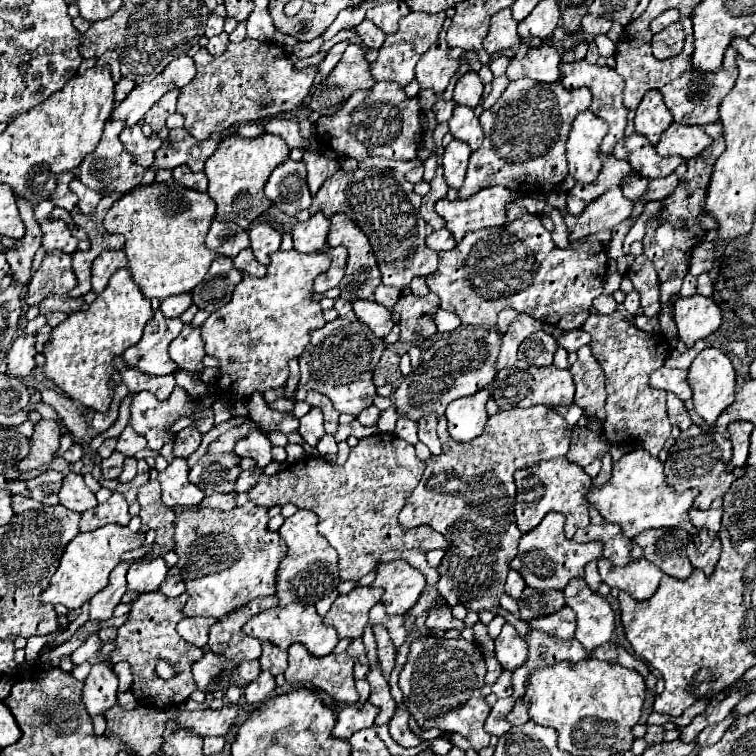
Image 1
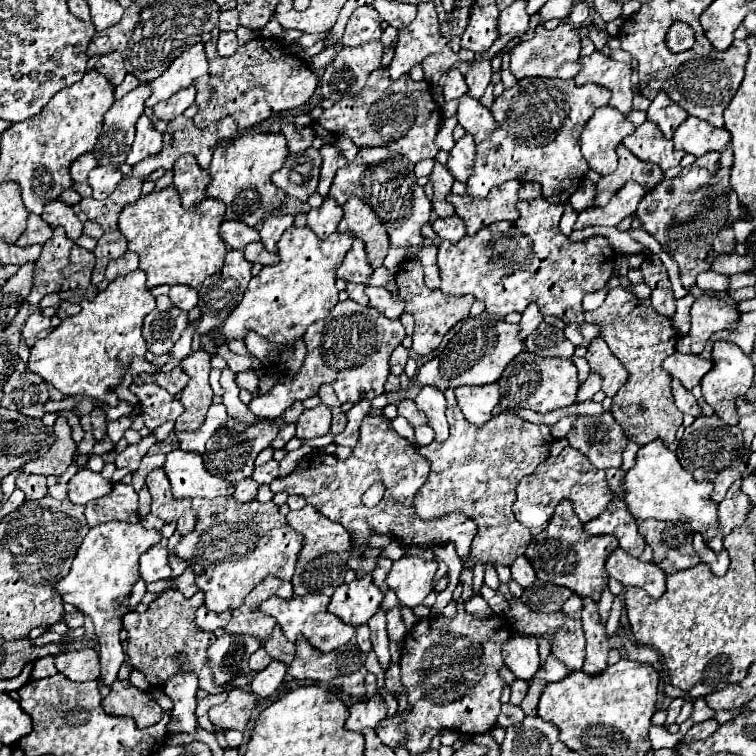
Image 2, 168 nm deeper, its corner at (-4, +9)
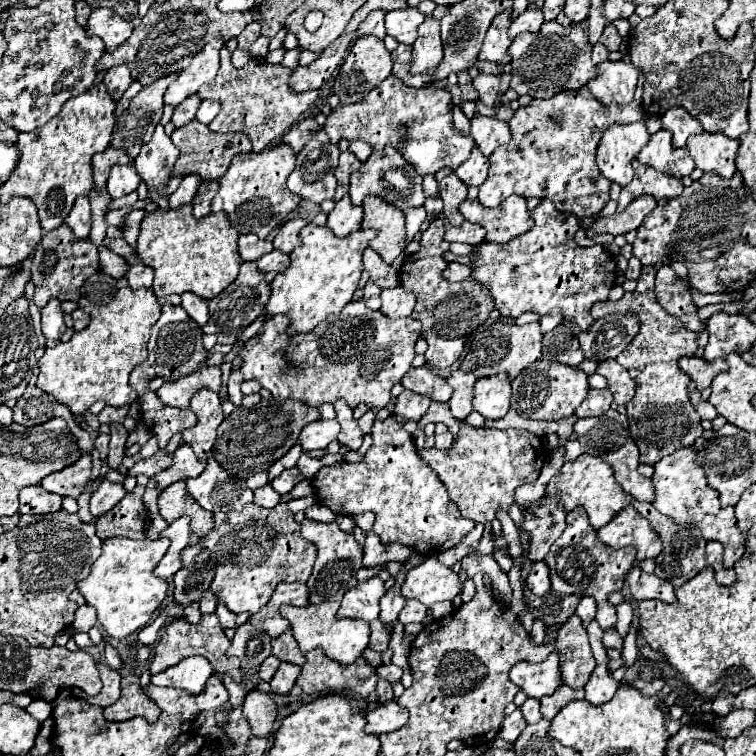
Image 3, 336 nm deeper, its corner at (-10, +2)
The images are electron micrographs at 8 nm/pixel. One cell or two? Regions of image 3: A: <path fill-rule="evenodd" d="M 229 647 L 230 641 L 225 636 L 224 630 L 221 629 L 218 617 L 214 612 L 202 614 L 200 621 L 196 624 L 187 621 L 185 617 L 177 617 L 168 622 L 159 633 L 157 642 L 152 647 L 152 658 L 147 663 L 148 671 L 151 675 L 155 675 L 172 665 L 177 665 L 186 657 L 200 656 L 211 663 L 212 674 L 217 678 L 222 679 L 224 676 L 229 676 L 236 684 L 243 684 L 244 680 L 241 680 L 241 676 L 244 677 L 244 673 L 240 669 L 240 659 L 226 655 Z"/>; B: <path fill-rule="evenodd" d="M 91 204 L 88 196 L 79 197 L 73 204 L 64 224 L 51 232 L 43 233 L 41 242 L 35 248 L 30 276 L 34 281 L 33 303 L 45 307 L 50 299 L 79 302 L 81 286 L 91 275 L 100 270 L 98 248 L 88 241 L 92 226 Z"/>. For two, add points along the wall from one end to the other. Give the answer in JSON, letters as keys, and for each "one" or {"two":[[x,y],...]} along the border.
{"A":"one","B":{"two":[[63,224],[69,227],[76,238],[87,239]]}}

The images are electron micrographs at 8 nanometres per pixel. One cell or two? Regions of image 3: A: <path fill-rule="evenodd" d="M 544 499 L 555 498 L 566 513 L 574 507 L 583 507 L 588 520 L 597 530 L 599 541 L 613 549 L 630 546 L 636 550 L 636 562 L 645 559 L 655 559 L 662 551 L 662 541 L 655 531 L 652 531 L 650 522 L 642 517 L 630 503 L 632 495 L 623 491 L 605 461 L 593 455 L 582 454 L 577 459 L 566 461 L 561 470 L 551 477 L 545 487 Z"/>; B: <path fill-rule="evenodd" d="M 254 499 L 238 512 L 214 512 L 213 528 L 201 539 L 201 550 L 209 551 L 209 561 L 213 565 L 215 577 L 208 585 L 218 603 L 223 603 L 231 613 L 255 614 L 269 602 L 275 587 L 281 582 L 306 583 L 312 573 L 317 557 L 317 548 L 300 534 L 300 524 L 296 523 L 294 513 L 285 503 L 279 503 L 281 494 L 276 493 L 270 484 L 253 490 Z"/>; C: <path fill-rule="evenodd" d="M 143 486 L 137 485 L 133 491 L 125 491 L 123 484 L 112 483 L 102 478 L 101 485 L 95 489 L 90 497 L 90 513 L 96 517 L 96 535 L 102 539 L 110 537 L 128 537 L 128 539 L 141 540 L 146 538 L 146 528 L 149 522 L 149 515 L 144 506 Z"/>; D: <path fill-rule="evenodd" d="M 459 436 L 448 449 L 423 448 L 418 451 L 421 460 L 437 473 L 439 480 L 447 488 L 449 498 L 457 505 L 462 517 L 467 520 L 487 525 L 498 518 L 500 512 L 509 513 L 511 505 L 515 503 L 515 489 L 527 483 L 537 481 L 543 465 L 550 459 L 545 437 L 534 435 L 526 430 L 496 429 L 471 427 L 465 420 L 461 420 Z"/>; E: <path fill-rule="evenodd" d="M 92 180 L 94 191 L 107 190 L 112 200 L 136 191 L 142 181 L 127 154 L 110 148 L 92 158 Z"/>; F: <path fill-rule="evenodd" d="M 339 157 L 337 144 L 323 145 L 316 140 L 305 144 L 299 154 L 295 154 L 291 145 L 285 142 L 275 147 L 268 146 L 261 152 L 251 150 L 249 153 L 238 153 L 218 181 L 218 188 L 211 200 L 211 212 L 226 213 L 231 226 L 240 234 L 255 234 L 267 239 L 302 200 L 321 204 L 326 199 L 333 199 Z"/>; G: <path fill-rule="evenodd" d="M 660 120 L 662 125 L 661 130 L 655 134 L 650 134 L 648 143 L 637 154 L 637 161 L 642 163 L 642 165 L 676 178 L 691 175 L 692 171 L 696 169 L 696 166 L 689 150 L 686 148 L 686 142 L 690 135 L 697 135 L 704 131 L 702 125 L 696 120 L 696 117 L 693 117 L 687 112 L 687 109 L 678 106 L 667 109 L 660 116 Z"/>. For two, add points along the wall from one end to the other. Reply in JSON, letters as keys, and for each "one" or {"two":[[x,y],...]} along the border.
{"A":{"two":[[629,506],[619,510],[597,530]]},"B":{"two":[[253,502],[265,507],[271,507],[279,503]]},"C":{"two":[[127,493],[110,509],[96,518]]},"D":"one","E":{"two":[[131,164],[115,165],[108,173],[105,182],[106,189]]},"F":{"two":[[296,154],[294,166],[286,179],[285,185],[302,199]]},"G":{"two":[[661,128],[671,135],[671,142],[676,147],[685,147]]}}

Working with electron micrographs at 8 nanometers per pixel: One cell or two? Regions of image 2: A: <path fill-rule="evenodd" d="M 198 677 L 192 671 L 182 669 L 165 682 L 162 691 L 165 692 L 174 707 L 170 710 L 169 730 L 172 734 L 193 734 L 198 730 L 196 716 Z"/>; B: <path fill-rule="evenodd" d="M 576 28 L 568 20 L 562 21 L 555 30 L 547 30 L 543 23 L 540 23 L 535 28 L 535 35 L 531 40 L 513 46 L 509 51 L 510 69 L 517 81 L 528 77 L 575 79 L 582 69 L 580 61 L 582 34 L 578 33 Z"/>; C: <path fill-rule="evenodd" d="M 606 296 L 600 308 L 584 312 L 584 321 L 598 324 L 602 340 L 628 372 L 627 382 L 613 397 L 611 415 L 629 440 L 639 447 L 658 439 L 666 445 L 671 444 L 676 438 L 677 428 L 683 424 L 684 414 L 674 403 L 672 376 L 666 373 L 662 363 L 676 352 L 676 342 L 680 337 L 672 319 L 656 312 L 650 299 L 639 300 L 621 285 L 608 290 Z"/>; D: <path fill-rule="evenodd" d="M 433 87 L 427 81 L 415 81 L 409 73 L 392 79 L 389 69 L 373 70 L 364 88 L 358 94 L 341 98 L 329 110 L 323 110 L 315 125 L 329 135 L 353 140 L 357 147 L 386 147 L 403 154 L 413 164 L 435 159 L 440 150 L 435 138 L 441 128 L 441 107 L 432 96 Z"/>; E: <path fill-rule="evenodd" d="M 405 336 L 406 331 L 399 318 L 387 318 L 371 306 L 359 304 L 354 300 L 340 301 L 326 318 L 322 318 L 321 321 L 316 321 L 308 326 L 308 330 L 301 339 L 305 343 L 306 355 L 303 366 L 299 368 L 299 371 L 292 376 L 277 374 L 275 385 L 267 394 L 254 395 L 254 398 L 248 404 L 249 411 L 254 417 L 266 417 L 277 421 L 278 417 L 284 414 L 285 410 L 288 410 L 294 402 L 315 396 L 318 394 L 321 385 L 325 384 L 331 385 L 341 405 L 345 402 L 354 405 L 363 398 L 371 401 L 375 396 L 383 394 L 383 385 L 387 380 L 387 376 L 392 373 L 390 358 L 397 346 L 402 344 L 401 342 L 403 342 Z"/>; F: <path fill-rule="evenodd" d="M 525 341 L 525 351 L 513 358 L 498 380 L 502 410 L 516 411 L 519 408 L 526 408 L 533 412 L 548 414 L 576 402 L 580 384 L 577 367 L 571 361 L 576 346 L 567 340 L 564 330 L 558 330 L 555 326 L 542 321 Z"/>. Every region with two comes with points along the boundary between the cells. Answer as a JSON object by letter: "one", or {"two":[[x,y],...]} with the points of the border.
{"A":"one","B":"one","C":"one","D":"one","E":"one","F":{"two":[[525,350],[539,356],[570,358]]}}

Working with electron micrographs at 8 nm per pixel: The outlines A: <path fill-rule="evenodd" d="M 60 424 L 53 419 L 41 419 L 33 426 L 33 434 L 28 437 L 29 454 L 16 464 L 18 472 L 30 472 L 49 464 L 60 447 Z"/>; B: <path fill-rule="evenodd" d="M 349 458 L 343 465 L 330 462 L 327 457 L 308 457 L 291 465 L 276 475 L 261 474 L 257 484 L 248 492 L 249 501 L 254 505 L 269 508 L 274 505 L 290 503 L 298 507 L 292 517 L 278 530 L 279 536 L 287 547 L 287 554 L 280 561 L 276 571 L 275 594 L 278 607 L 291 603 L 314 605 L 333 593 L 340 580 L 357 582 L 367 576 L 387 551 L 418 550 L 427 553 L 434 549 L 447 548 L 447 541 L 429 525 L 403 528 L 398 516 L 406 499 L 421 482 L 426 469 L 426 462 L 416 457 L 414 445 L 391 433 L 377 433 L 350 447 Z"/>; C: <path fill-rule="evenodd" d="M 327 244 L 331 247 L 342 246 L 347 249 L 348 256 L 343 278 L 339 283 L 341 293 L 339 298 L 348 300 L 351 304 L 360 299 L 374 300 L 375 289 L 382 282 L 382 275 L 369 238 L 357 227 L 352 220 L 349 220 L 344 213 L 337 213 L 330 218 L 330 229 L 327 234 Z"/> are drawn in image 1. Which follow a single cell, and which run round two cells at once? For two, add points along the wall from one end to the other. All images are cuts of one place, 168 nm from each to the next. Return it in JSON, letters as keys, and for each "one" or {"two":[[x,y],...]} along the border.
{"A":"one","B":{"two":[[298,510],[309,508],[316,515],[317,531],[337,554],[337,570],[340,579]]},"C":"one"}

